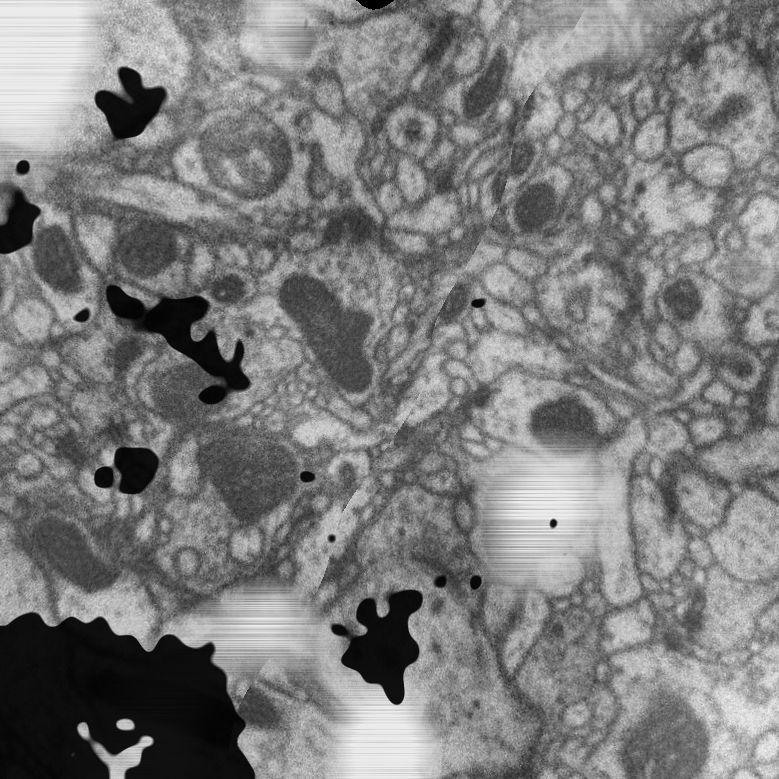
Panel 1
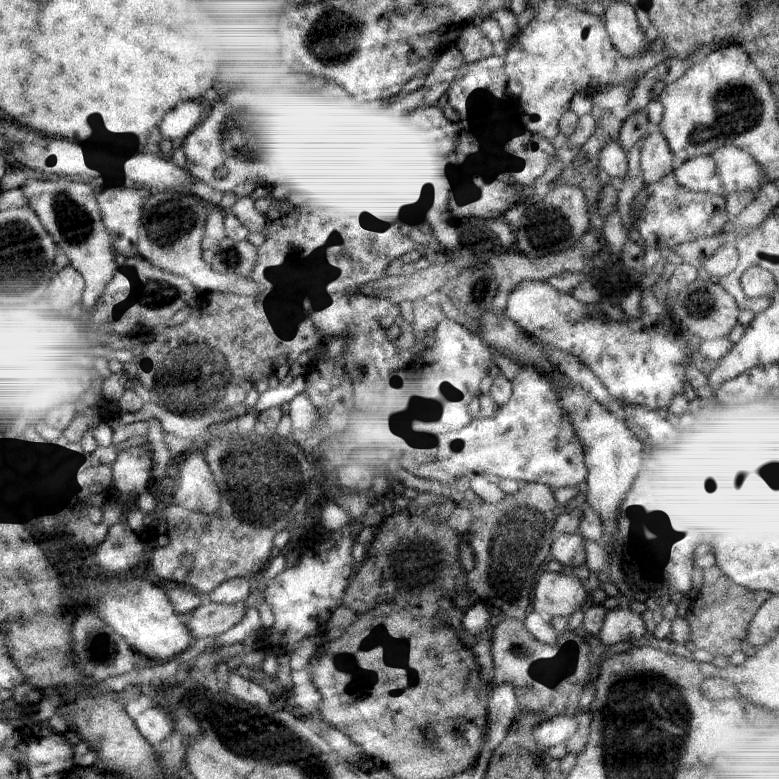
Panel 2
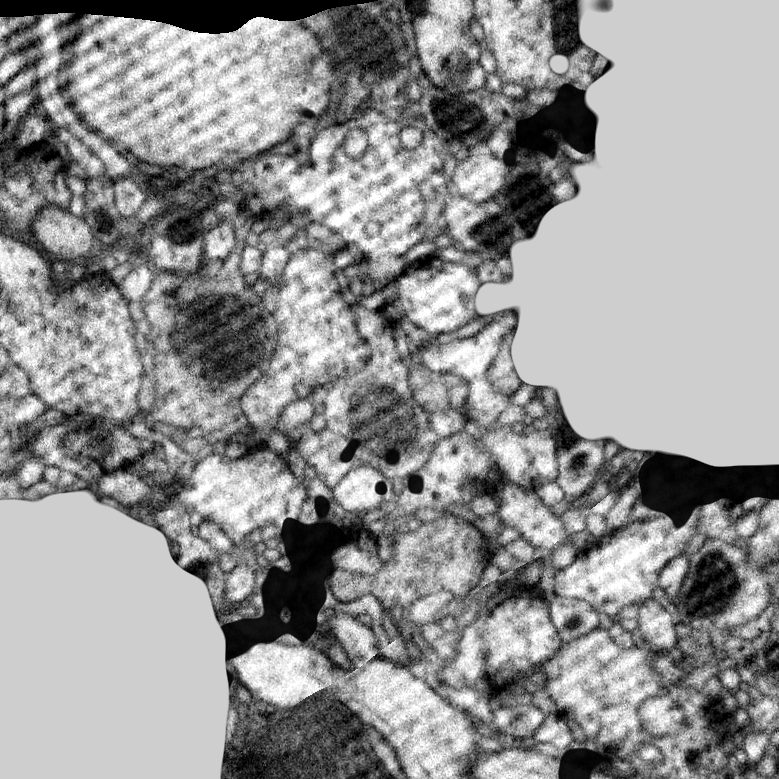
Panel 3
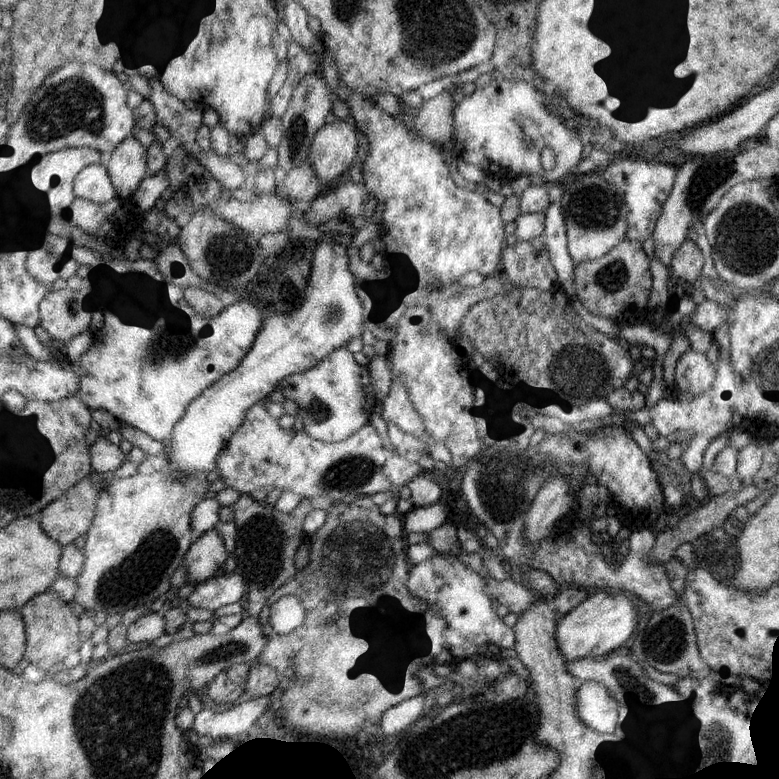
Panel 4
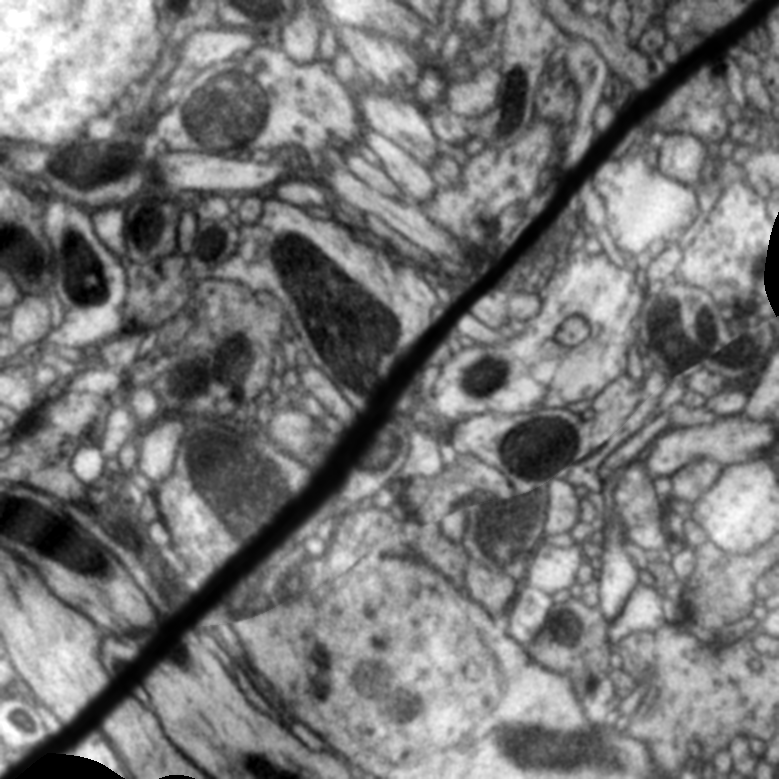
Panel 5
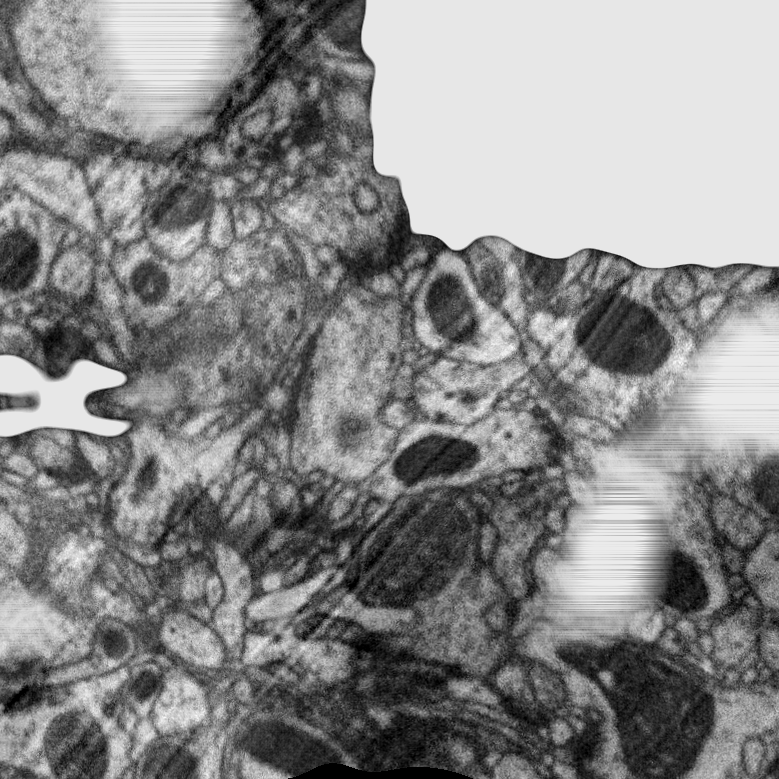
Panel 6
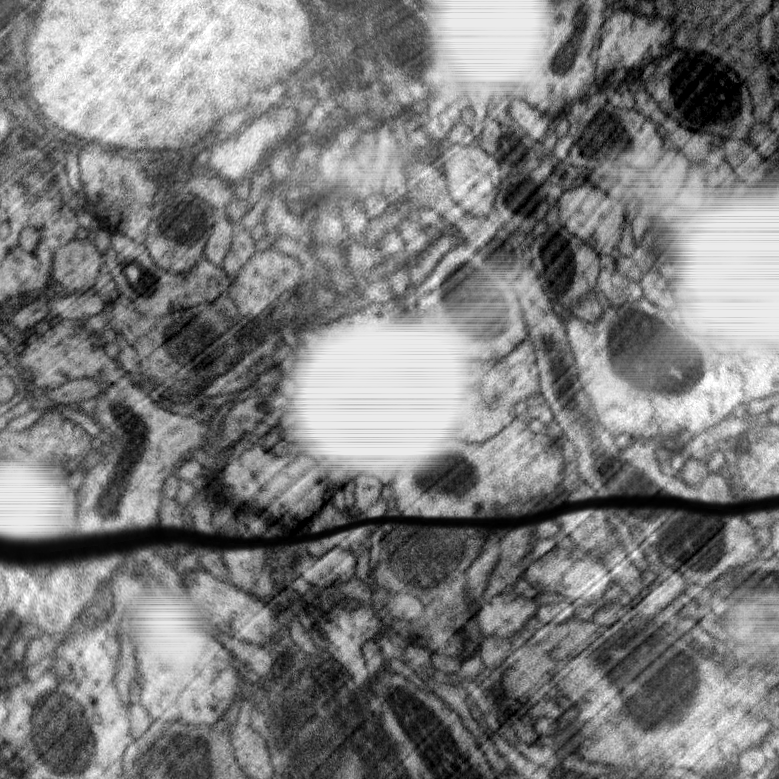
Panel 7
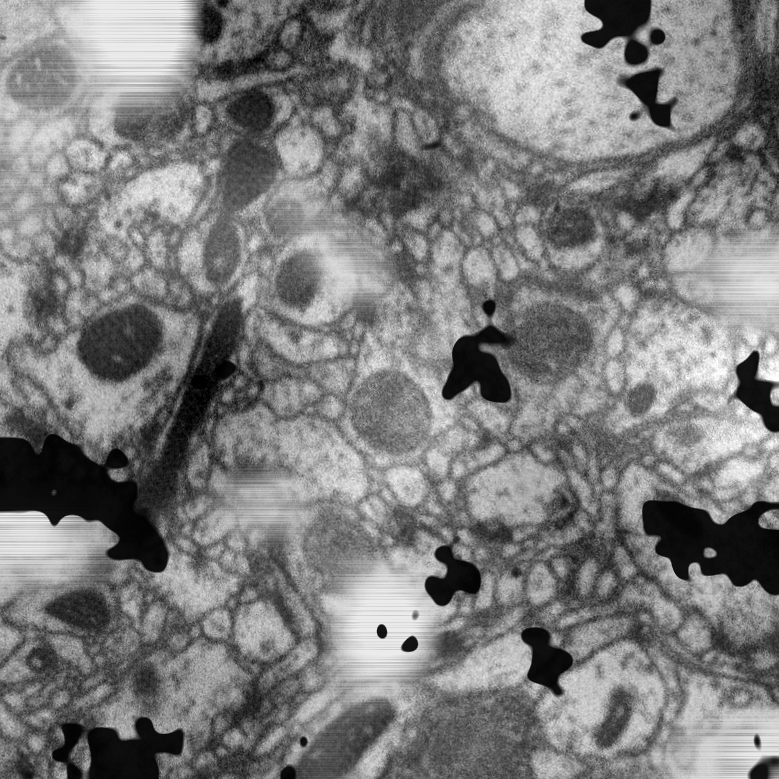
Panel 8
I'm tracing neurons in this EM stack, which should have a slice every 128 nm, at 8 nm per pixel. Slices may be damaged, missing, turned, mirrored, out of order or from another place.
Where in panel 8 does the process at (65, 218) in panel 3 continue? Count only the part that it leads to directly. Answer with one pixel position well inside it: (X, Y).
(691, 250)

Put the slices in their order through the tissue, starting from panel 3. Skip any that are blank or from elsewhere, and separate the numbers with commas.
3, 8, 7, 6, 4, 2, 1, 5

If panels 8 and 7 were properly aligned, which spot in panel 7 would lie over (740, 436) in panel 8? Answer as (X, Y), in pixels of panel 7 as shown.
(12, 435)

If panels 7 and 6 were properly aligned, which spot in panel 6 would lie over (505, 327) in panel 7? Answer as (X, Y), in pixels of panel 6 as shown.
(492, 333)

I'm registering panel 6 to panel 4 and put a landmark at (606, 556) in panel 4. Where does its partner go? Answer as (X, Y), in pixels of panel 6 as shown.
(163, 568)

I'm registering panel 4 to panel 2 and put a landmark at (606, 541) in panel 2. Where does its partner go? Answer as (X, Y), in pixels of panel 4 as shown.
(179, 546)

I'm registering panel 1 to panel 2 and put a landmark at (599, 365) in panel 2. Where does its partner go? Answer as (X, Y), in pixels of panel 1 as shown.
(584, 349)

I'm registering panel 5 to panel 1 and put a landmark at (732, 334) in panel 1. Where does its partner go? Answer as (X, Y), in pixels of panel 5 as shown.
(707, 341)

